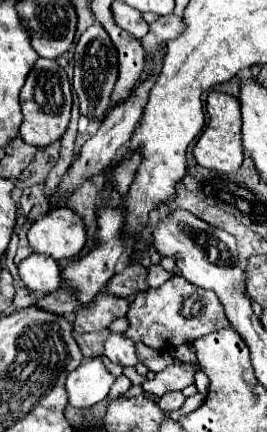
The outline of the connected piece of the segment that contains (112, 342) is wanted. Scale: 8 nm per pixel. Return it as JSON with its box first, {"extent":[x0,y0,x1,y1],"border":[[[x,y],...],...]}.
{"extent":[104,332,136,366],"border":[[[110,332],[104,344],[104,356],[110,362],[116,362],[120,366],[136,366],[136,344],[124,336],[124,332]]]}

